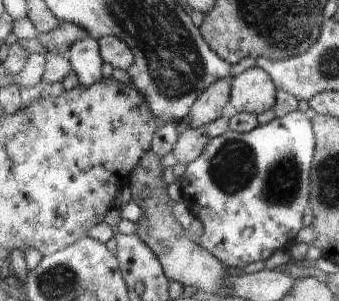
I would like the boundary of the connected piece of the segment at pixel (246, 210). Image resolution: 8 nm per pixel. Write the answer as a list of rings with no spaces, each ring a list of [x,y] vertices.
[[[295,110],[287,113],[280,118],[274,118],[264,125],[258,125],[255,129],[247,133],[235,133],[234,131],[227,131],[218,137],[209,140],[209,145],[203,149],[203,153],[187,164],[185,173],[179,178],[181,186],[181,198],[187,206],[187,209],[203,222],[203,235],[198,239],[201,242],[201,247],[205,247],[207,251],[211,252],[224,266],[228,269],[241,269],[246,265],[258,261],[266,261],[275,251],[289,247],[289,241],[295,241],[295,233],[299,233],[299,229],[303,227],[303,211],[307,209],[307,205],[311,202],[311,186],[310,173],[312,170],[313,151],[315,151],[315,135],[311,129],[311,121],[305,117],[305,112]]]

